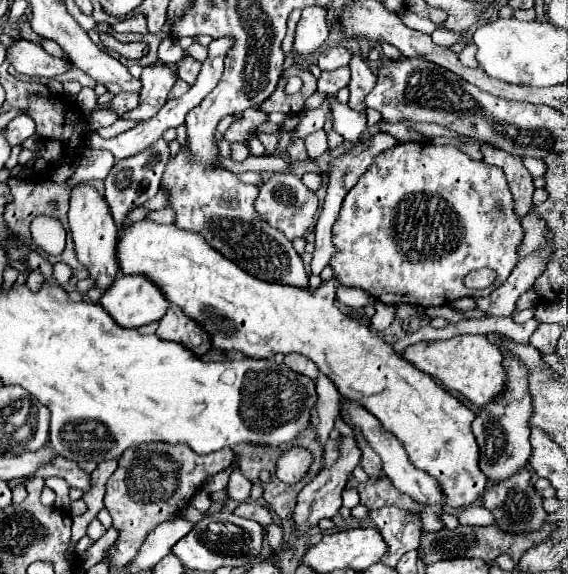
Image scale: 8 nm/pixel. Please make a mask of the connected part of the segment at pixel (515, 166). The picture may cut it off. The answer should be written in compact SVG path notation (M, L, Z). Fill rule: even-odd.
M482 145L482 155L484 161L488 161L488 165L500 167L504 171L514 197L514 213L522 221L532 209L532 175L522 165L520 157L508 157L508 153L500 153L500 149L488 149L488 145Z

